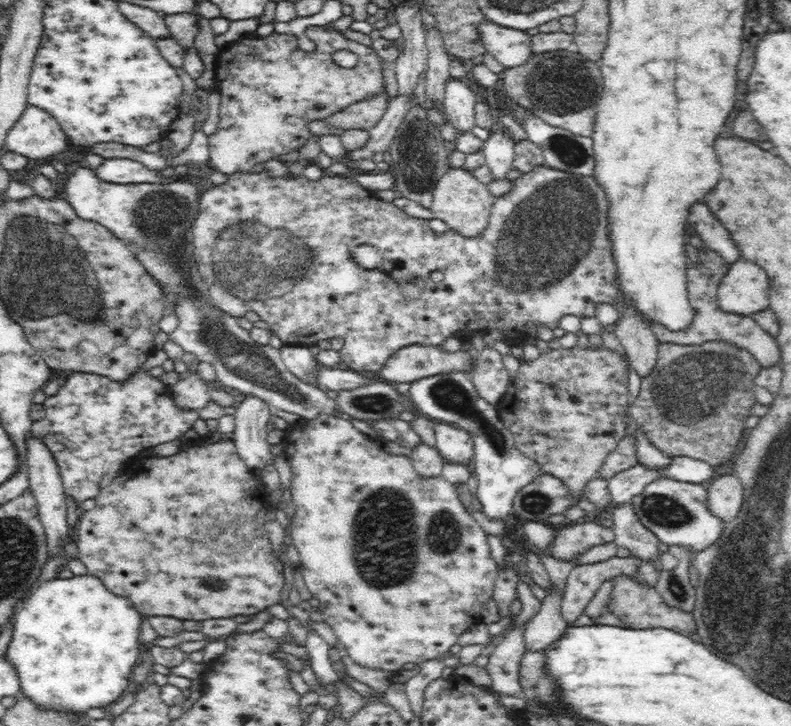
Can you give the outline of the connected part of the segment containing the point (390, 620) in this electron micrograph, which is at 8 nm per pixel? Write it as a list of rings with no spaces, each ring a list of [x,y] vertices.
[[[320,414],[312,420],[300,419],[285,431],[283,444],[292,473],[286,499],[294,504],[294,515],[290,518],[287,531],[299,552],[297,568],[313,598],[320,601],[319,612],[324,622],[332,627],[340,644],[344,645],[344,653],[360,666],[388,670],[393,674],[400,672],[405,664],[420,666],[423,662],[440,659],[440,656],[449,653],[461,634],[481,620],[480,612],[484,603],[493,598],[499,576],[497,564],[490,554],[487,534],[460,501],[456,485],[446,481],[443,476],[420,476],[410,457],[390,454],[379,440],[358,431],[350,421],[332,414]]]

